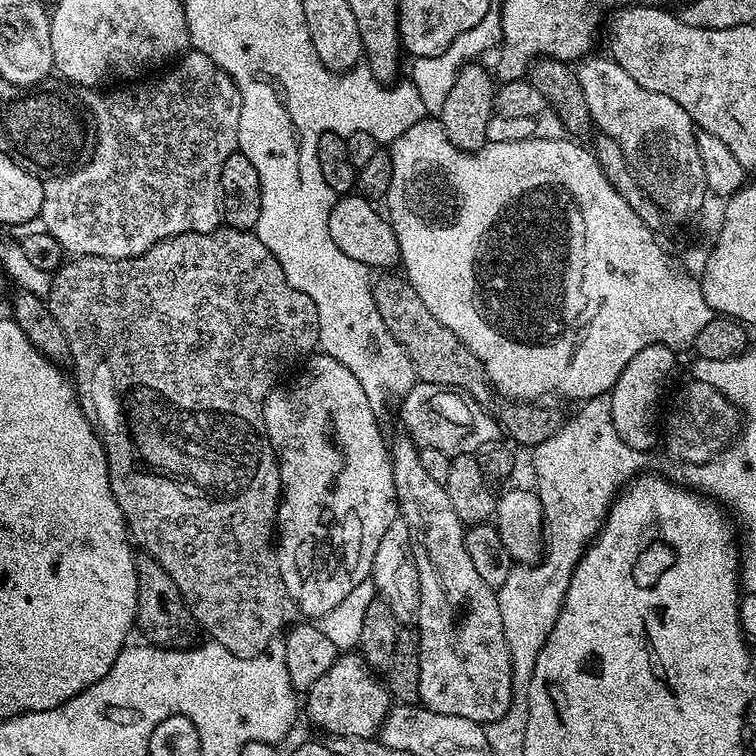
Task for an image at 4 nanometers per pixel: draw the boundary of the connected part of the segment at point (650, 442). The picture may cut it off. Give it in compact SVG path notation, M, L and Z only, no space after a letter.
M651 344L646 346L646 350L638 350L610 393L614 430L618 430L626 446L639 452L648 452L656 444L656 415L660 412L660 399L676 368L676 356L672 352L675 351L667 344Z

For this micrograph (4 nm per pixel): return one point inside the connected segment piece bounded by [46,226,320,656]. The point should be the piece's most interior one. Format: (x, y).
(175, 350)

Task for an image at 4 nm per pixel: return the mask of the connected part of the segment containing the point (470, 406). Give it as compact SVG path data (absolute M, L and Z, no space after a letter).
M417 382L410 391L404 393L399 404L400 424L408 431L405 432L407 439L420 448L434 446L434 450L442 450L447 456L462 456L475 454L481 448L497 443L502 436L502 429L493 413L491 416L475 400L469 400L450 388Z

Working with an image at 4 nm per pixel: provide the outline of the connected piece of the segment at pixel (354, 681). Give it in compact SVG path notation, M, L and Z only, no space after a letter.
M359 654L337 655L334 666L308 689L308 716L328 736L375 737L388 717L390 693Z

